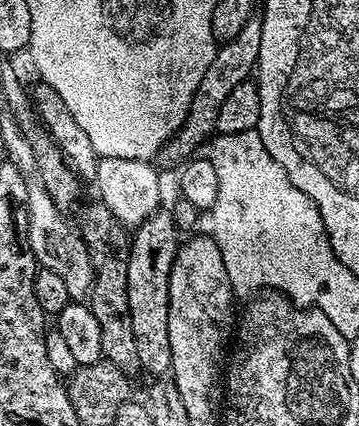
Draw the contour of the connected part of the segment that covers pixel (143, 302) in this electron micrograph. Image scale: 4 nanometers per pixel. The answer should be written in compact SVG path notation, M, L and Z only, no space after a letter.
M156 212L139 226L134 227L130 239L129 256L129 320L133 323L133 337L137 339L137 360L140 371L150 376L167 376L171 372L171 349L169 348L169 272L181 245L181 231L175 227L169 212Z

